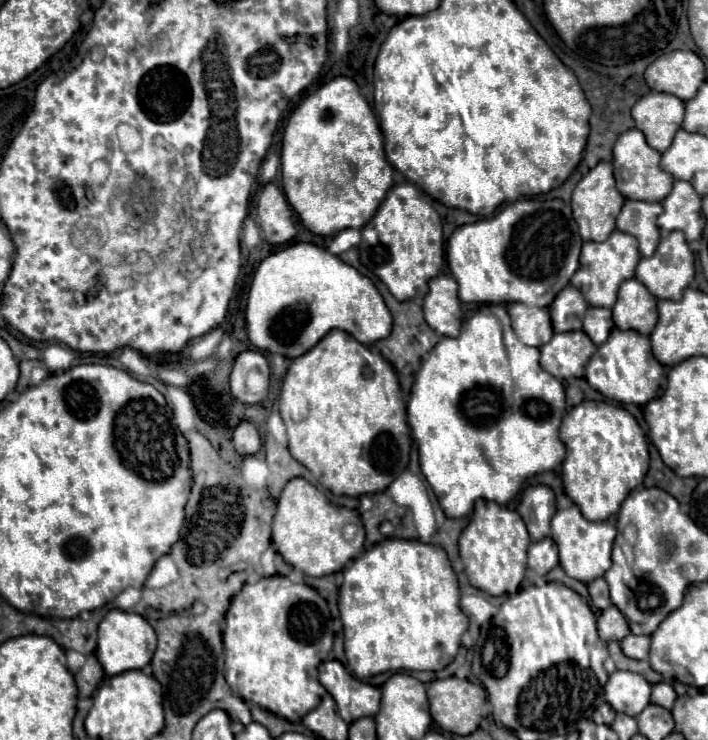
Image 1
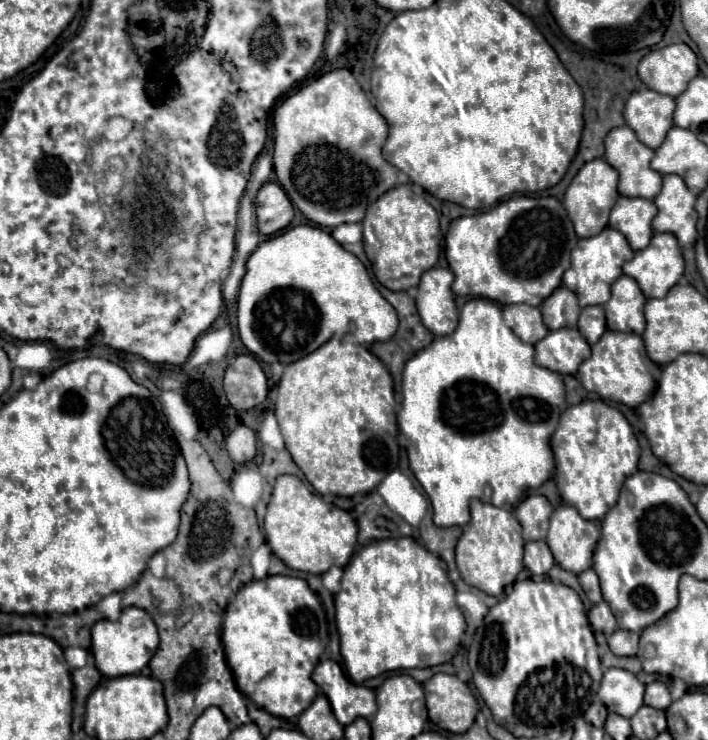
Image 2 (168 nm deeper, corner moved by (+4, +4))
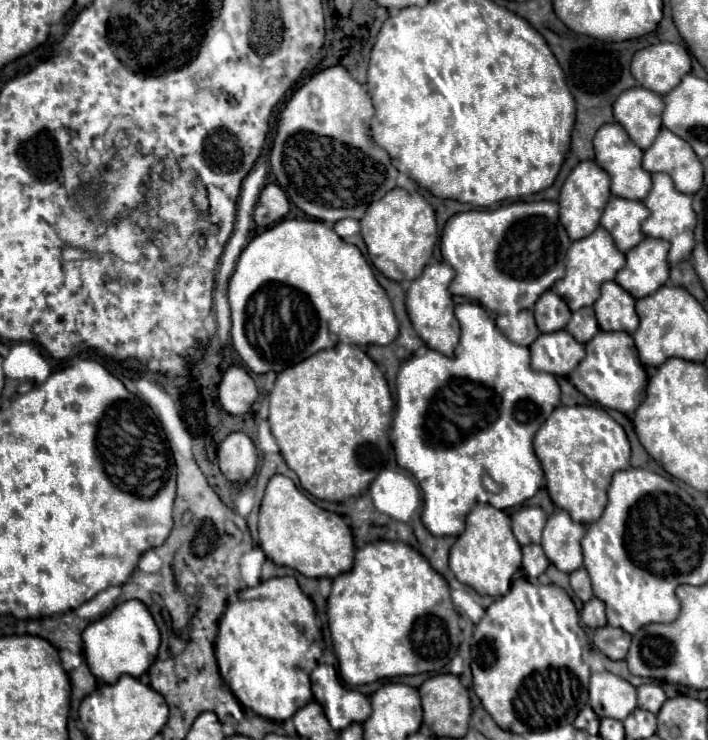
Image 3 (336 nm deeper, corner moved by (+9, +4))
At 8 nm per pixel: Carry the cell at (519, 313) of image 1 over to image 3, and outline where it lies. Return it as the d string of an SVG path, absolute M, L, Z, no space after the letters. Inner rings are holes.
M518 311L518 313L508 313L508 315L498 315L496 325L510 341L514 341L518 345L530 345L540 333L538 327L536 327L532 311Z

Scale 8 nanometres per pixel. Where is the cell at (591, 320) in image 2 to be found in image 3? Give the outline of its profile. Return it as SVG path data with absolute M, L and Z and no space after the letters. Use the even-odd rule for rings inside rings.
M582 307L582 309L578 309L578 311L572 315L572 321L568 323L566 329L576 337L576 341L588 343L588 341L600 331L598 321L596 321L596 315L594 315L594 309L592 309L592 307Z

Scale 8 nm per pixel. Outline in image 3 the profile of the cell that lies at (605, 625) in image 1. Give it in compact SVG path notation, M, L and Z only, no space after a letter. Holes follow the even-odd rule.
M592 599L588 603L584 603L582 609L582 621L590 627L590 629L598 629L606 625L606 613L604 613L604 603L600 599Z

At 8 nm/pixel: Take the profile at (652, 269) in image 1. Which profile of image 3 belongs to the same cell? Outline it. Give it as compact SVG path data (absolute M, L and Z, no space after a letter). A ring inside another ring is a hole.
M644 237L644 241L626 253L626 265L616 275L616 283L628 289L632 297L656 293L670 277L668 241Z

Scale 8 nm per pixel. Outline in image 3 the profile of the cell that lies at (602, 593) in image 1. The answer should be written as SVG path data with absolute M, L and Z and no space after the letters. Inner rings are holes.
M584 567L576 569L574 573L570 573L570 585L574 589L574 593L582 599L582 601L590 601L594 597L592 593L592 585L590 585L590 577L586 573Z

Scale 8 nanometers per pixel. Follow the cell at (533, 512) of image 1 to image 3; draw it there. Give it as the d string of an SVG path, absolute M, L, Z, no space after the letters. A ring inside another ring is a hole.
M522 505L512 513L512 531L520 545L540 543L544 523L546 523L546 513L540 507Z

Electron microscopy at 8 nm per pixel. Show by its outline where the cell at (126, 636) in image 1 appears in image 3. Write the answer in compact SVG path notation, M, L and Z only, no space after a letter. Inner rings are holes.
M136 599L116 605L102 619L90 623L84 629L82 639L84 639L84 659L92 669L92 673L96 675L96 679L104 683L118 681L120 675L140 677L142 673L148 671L148 667L156 659L160 647L160 631L146 605Z

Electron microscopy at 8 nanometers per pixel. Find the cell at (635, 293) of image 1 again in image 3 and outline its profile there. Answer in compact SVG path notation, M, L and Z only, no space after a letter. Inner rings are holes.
M616 281L604 283L600 299L594 303L596 319L602 331L626 331L634 333L638 327L636 317L636 299L622 289Z

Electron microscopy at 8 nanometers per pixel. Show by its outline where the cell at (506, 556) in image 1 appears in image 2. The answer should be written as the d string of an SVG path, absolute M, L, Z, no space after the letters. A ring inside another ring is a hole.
M481 499L471 501L471 523L465 527L457 547L455 561L465 583L485 591L487 595L501 597L509 589L523 569L523 537L521 525L509 509L483 503Z

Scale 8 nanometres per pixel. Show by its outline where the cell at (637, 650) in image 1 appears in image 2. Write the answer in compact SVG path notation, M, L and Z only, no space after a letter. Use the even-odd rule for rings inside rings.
M617 629L615 633L611 633L611 635L607 637L607 643L609 643L609 649L611 649L615 655L631 657L631 655L637 655L639 635L637 635L637 633L633 633L633 631Z

